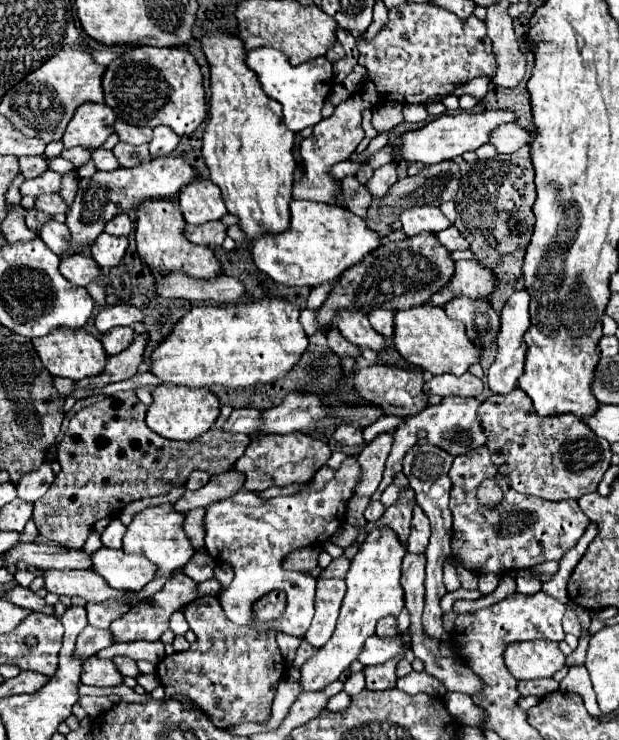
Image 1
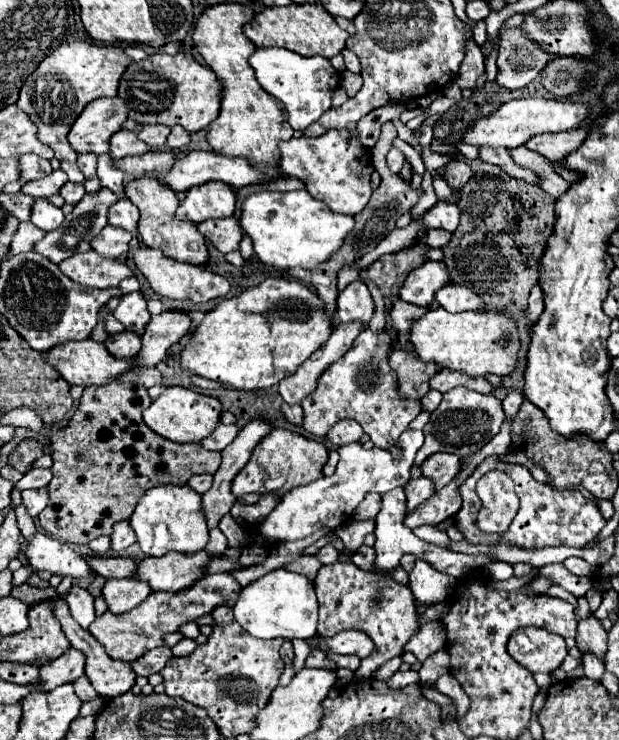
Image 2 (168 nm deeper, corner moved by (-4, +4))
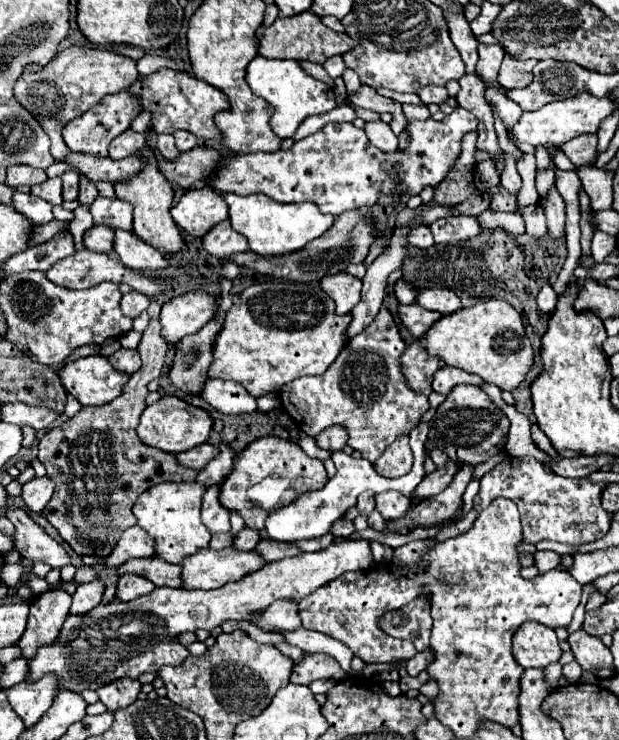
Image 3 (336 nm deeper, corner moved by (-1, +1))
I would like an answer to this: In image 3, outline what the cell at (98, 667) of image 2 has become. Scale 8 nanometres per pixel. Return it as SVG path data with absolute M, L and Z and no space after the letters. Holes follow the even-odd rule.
M116 679L110 685L102 685L100 689L96 689L100 701L108 707L108 711L120 709L124 705L130 705L136 701L138 693L140 693L140 681L138 679Z

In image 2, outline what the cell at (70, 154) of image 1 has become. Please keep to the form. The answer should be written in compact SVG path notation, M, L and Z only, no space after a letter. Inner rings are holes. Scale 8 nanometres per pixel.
M81 154L77 164L79 164L79 168L81 168L85 178L95 176L95 170L97 170L97 156L95 154Z

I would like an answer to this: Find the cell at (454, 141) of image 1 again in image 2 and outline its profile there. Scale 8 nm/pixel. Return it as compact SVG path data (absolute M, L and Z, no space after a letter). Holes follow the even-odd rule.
M547 98L509 100L489 118L483 118L481 122L475 122L473 128L467 128L461 140L473 146L519 148L519 146L525 146L525 142L537 134L553 134L553 132L579 128L589 114L591 114L591 108L579 102L559 102L559 100L547 100Z

